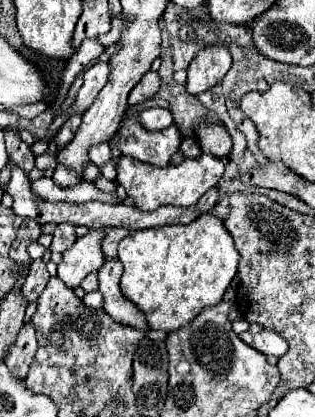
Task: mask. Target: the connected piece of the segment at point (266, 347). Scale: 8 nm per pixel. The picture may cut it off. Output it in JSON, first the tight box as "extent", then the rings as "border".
{"extent":[239,328,287,356],"border":[[[263,328],[261,332],[253,334],[253,332],[243,332],[239,334],[239,338],[249,344],[251,348],[255,348],[257,352],[265,354],[265,356],[283,356],[287,352],[287,342],[285,338],[279,334],[279,332],[273,332],[273,330],[267,330]]]}

